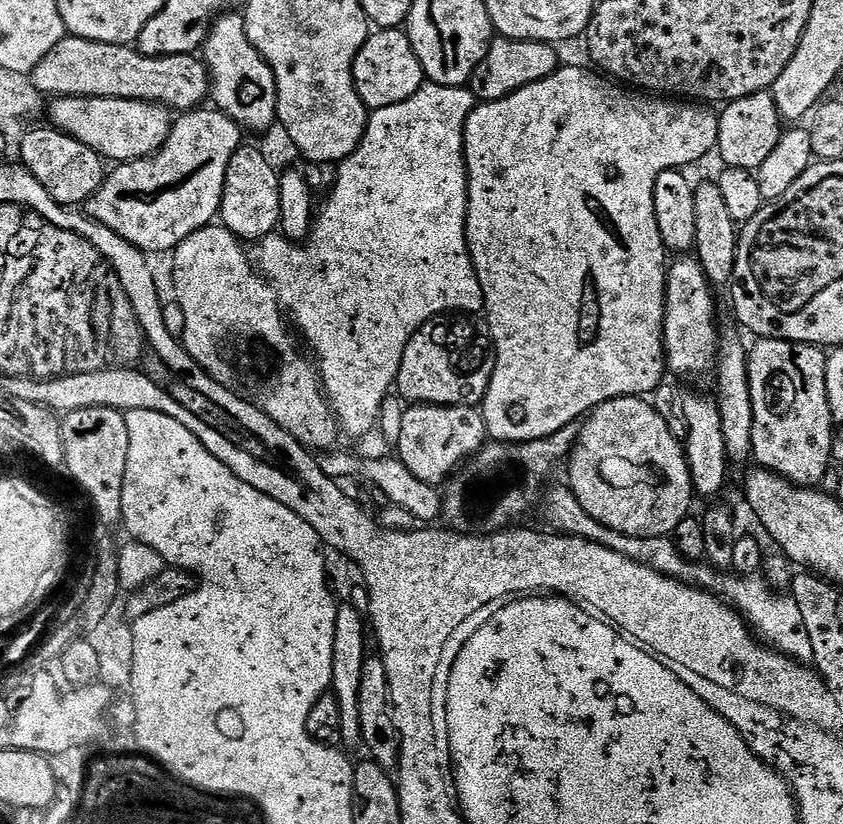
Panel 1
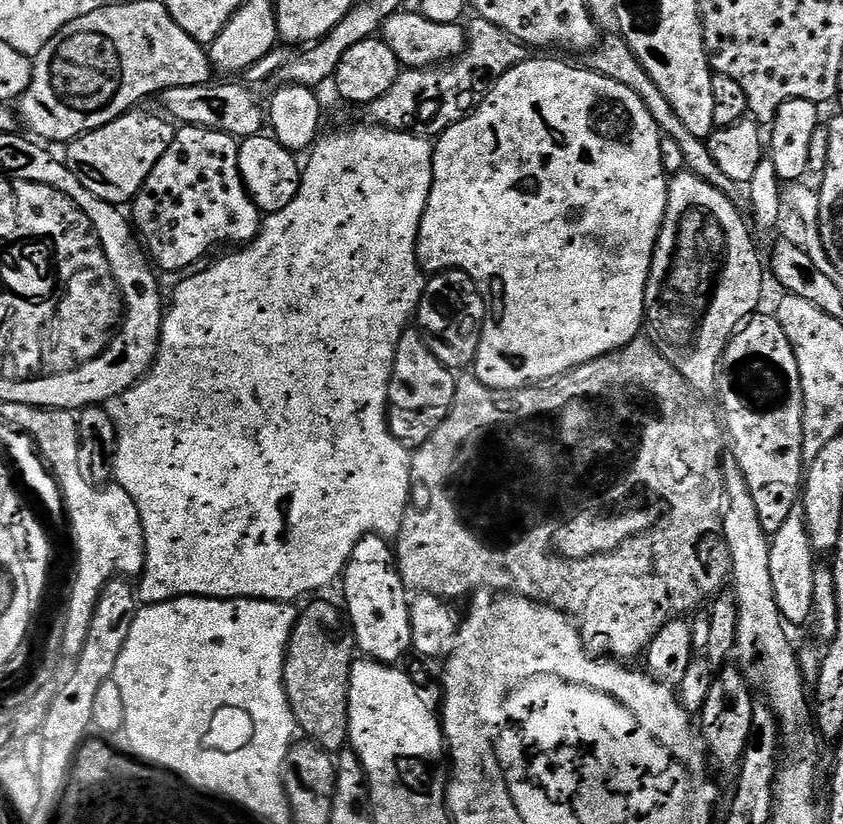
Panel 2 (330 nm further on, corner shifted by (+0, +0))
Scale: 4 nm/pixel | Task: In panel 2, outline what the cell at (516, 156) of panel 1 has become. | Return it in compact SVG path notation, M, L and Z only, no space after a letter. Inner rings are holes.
M529 58L523 60L518 66L514 66L514 70L507 72L500 81L495 84L492 91L479 101L480 104L465 120L460 120L457 124L452 124L440 136L440 141L435 141L432 153L434 154L434 178L432 179L432 189L430 190L430 198L426 202L426 210L422 214L422 222L420 223L420 236L416 239L416 259L420 262L420 267L425 273L435 274L438 272L449 272L450 270L458 270L470 274L470 278L478 286L480 297L484 300L486 309L486 319L484 321L484 333L480 339L478 346L478 354L474 365L475 379L487 388L494 390L514 390L535 388L539 385L549 383L559 379L572 372L575 368L582 367L584 363L594 362L608 356L612 352L617 352L626 347L633 339L641 335L642 329L646 324L646 286L648 279L652 273L652 259L656 253L656 243L660 237L660 231L664 225L664 215L666 214L666 202L668 201L668 181L669 173L665 172L662 166L662 146L660 141L662 133L659 126L654 122L654 118L650 114L650 110L646 110L646 106L642 102L642 98L638 98L638 94L634 94L634 90L630 90L626 86L622 86L618 82L614 82L610 78L606 78L601 72L593 72L591 67L575 68L572 64L563 64L560 60L535 60Z

